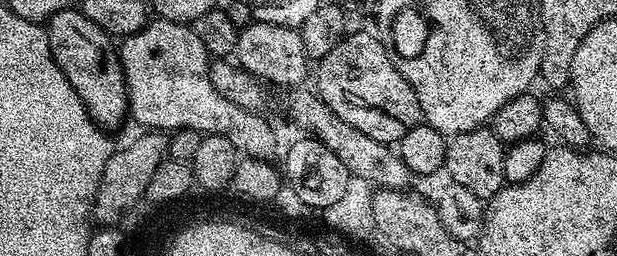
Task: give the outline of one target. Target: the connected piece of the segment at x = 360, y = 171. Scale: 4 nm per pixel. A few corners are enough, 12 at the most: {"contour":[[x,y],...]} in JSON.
{"contour":[[317,93],[287,102],[302,131],[352,177],[404,191],[415,175],[392,145],[351,128]]}

